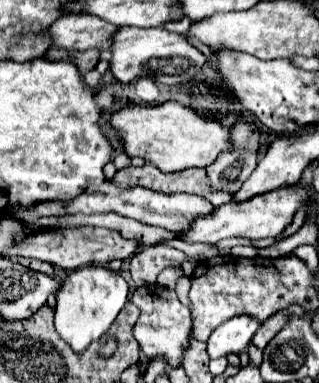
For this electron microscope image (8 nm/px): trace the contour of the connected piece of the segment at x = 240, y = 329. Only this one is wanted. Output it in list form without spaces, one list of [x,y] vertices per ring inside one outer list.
[[[246,315],[224,321],[224,325],[220,325],[208,339],[210,357],[220,359],[228,357],[230,353],[242,353],[250,345],[256,329],[258,323],[248,319]]]

